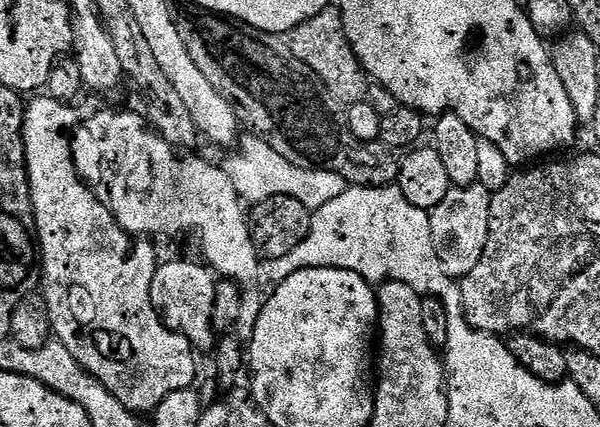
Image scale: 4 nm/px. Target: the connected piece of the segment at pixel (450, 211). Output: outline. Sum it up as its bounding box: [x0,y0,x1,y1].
[429,182,492,282]

